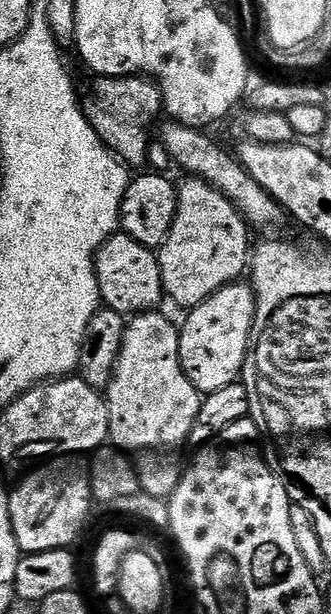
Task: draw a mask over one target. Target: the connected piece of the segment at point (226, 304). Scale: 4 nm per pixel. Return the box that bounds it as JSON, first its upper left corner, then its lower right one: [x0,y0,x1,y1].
[178,284,254,396]

